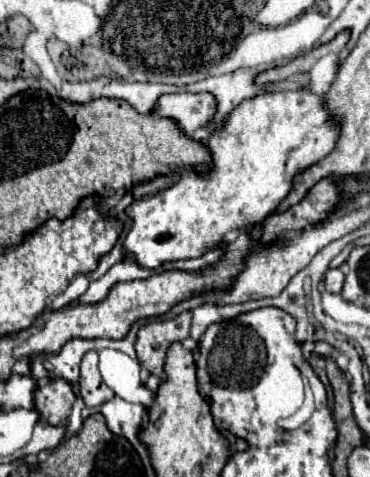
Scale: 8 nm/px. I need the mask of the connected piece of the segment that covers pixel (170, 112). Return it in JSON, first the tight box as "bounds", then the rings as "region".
{"bounds":[155,94,215,136],"region":[[[163,94],[155,106],[155,114],[175,120],[183,134],[191,136],[215,114],[215,100],[211,94]]]}

